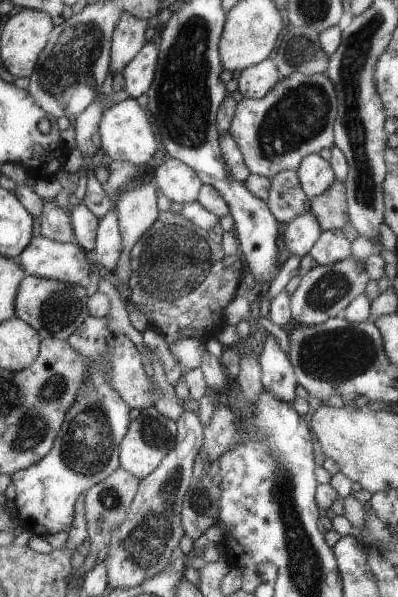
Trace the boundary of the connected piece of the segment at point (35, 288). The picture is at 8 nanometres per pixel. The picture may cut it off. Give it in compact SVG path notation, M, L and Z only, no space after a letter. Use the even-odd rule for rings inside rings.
M28 276L17 299L17 315L38 329L43 338L68 340L91 316L90 298L86 285Z

